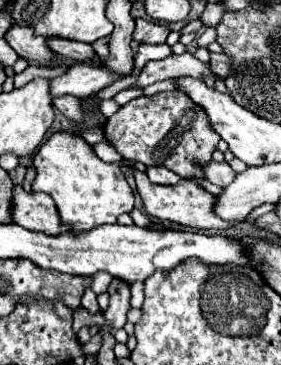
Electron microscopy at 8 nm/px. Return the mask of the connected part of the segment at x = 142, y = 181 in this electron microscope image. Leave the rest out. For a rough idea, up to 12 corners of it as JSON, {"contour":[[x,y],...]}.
{"contour":[[134,172],[150,216],[188,228],[232,228],[194,180],[150,184]]}

